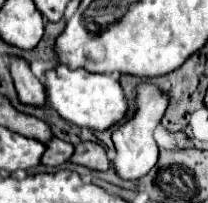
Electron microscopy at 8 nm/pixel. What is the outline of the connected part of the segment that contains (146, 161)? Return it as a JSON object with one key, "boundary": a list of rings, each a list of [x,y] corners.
{"boundary":[[[144,82],[138,86],[138,112],[126,124],[112,132],[112,142],[116,146],[114,170],[122,180],[138,180],[154,168],[158,160],[158,146],[154,140],[154,128],[160,124],[162,110],[166,110],[166,96],[160,90],[154,90],[154,84]]]}

